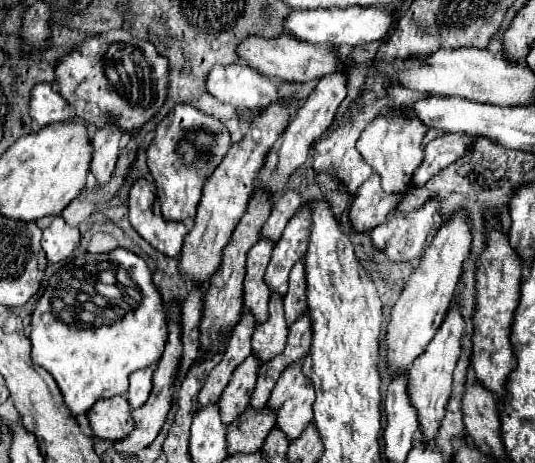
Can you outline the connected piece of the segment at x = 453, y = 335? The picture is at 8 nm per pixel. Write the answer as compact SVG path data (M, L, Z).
M454 303L442 325L438 327L434 339L428 343L426 351L412 363L408 377L410 377L410 395L412 395L412 405L418 411L418 421L420 421L420 431L422 435L426 435L426 439L434 439L434 435L438 433L446 403L450 399L450 385L452 385L452 373L454 367L458 363L458 357L462 353L462 337L466 333L466 325L464 325L464 317L460 313L460 305Z

